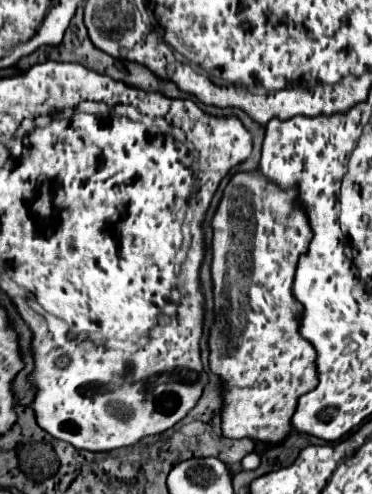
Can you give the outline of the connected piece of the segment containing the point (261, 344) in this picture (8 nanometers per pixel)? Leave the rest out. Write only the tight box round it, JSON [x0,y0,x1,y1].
[209,170,317,444]

